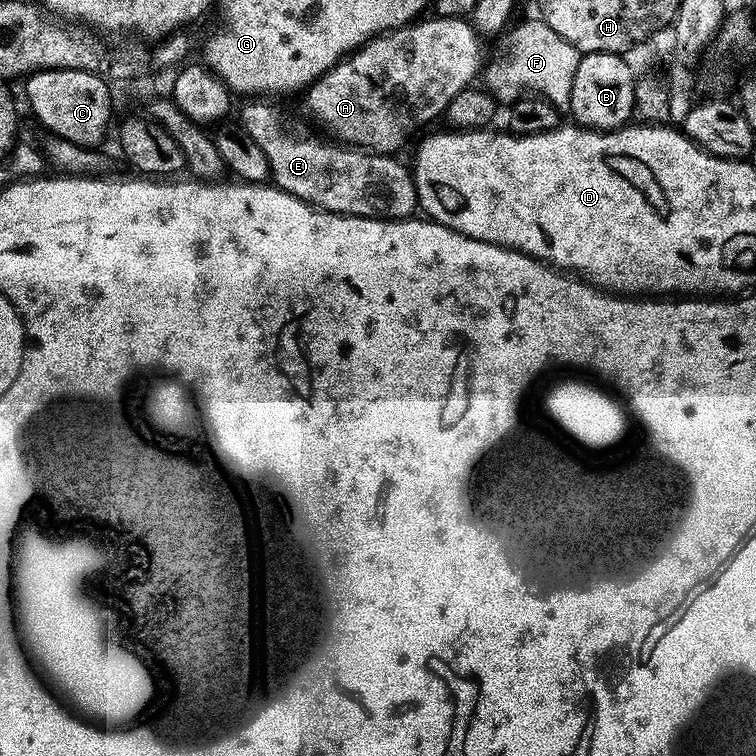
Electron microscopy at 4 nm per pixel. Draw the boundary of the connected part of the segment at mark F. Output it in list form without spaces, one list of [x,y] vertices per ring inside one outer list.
[[[539,18],[524,20],[514,28],[507,33],[508,53],[497,64],[487,65],[487,91],[500,102],[512,102],[525,94],[535,94],[545,96],[551,104],[561,110],[567,109],[572,103],[574,74],[580,65],[582,53],[570,46],[566,38],[554,34],[554,30],[550,30],[550,26]]]

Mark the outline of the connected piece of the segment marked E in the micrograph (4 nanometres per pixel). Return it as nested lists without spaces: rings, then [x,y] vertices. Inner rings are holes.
[[[248,102],[244,109],[240,112],[240,120],[244,123],[243,135],[255,147],[259,148],[269,162],[269,170],[271,172],[270,180],[277,188],[281,188],[283,192],[288,192],[291,196],[297,196],[299,200],[304,200],[307,204],[317,208],[323,208],[325,212],[338,212],[341,216],[373,216],[376,220],[407,220],[413,215],[412,211],[417,211],[418,201],[416,199],[416,182],[413,173],[407,168],[398,166],[395,162],[395,155],[377,154],[371,150],[346,150],[345,145],[340,142],[333,142],[331,139],[323,138],[319,140],[316,136],[300,136],[300,132],[296,128],[284,128],[284,124],[280,121],[280,112],[272,105],[272,102]]]

